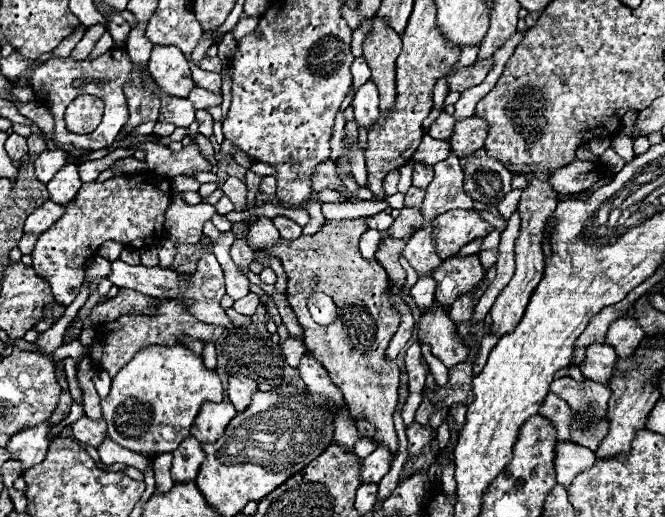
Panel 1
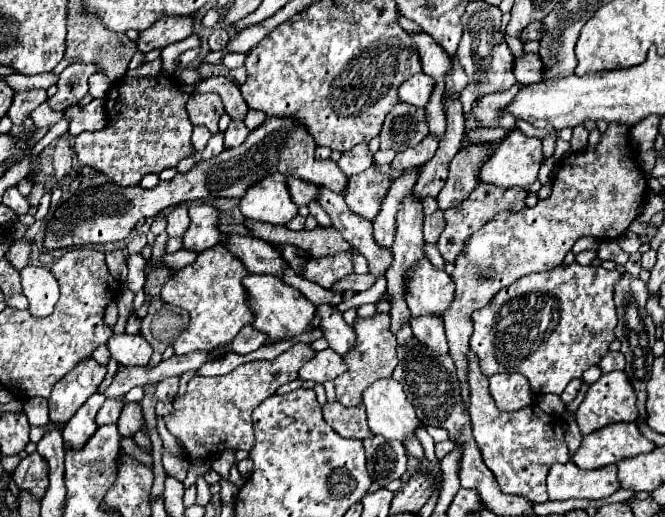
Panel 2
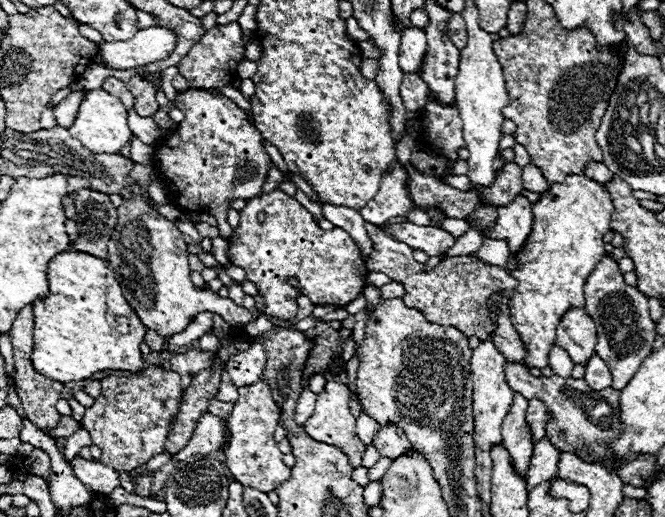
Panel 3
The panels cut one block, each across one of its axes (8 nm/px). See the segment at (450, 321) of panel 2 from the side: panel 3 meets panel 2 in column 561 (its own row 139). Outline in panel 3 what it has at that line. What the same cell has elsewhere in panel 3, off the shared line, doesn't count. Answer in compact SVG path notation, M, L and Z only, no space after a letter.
M188 90L176 96L174 106L184 110L186 118L166 142L154 146L154 164L164 170L162 178L174 194L172 202L184 210L210 210L218 220L222 238L230 238L232 228L226 222L228 200L258 196L268 178L270 154L264 150L264 138L254 122L250 122L246 110L224 94Z

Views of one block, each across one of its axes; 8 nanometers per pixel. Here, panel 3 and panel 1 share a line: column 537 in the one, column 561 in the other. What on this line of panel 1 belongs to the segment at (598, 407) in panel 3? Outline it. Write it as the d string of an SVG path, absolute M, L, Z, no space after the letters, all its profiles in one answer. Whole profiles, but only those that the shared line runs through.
M570 376L554 380L550 384L550 390L564 398L576 414L572 424L572 440L576 444L588 446L590 450L596 450L600 440L604 440L604 436L608 434L606 408L612 390L592 380L580 384Z

